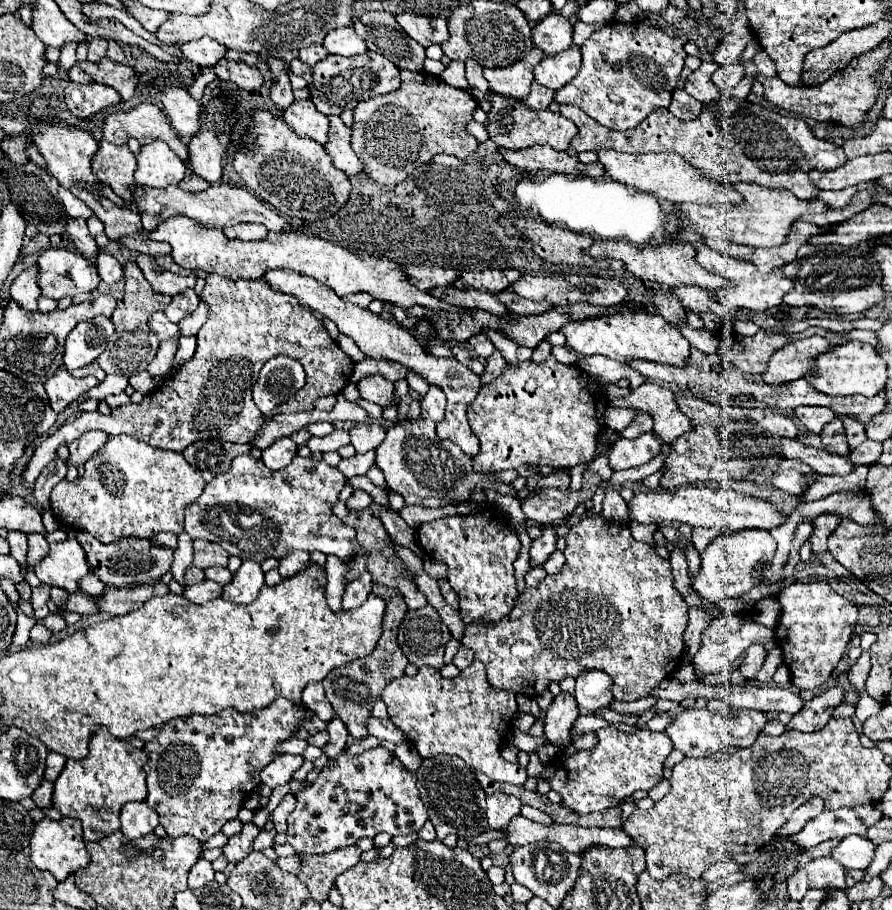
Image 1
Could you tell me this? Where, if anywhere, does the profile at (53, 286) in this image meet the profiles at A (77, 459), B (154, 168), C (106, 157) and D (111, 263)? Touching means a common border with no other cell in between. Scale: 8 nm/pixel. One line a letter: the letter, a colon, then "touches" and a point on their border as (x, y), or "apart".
A: apart
B: apart
C: apart
D: touches (98, 274)

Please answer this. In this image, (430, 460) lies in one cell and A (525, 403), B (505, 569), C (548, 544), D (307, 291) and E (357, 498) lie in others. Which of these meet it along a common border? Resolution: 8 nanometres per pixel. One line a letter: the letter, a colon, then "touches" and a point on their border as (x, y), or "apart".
A: touches (489, 472)
B: touches (502, 514)
C: touches (529, 554)
D: touches (451, 441)
E: apart

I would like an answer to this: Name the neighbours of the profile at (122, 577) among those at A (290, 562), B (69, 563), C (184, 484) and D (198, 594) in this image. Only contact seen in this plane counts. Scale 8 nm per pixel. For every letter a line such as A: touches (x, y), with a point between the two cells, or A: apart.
A: apart
B: touches (83, 551)
C: touches (110, 541)
D: apart

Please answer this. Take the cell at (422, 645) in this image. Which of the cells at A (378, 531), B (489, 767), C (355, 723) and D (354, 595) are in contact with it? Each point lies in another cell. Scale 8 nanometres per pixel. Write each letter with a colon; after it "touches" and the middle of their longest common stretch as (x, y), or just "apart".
A: touches (418, 609)
B: touches (430, 665)
C: touches (396, 638)
D: apart

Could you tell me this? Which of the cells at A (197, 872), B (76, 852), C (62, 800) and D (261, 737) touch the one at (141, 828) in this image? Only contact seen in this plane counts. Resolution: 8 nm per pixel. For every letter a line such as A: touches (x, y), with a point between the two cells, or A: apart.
A: apart
B: apart
C: touches (121, 808)
D: touches (154, 810)

